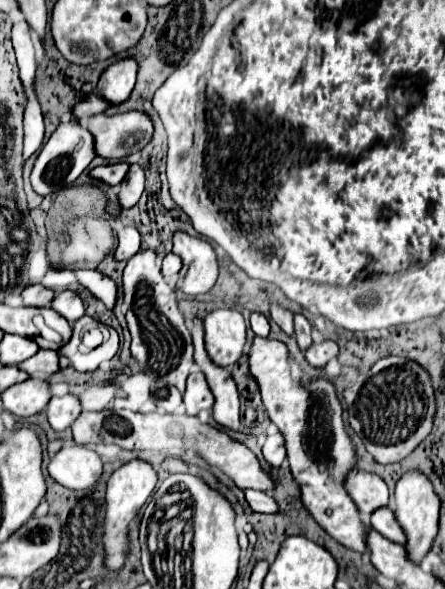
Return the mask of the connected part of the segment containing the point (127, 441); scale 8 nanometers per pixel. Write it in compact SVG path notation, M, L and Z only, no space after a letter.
M105 409L105 411L83 411L73 423L73 439L79 445L89 443L115 443L127 451L155 451L155 449L183 449L183 451L199 451L199 455L213 467L219 467L225 475L229 475L237 487L241 489L257 489L271 493L277 485L273 471L265 469L257 455L247 449L243 443L231 439L225 431L203 425L197 417L189 415L159 415L159 413L135 413L127 409Z

